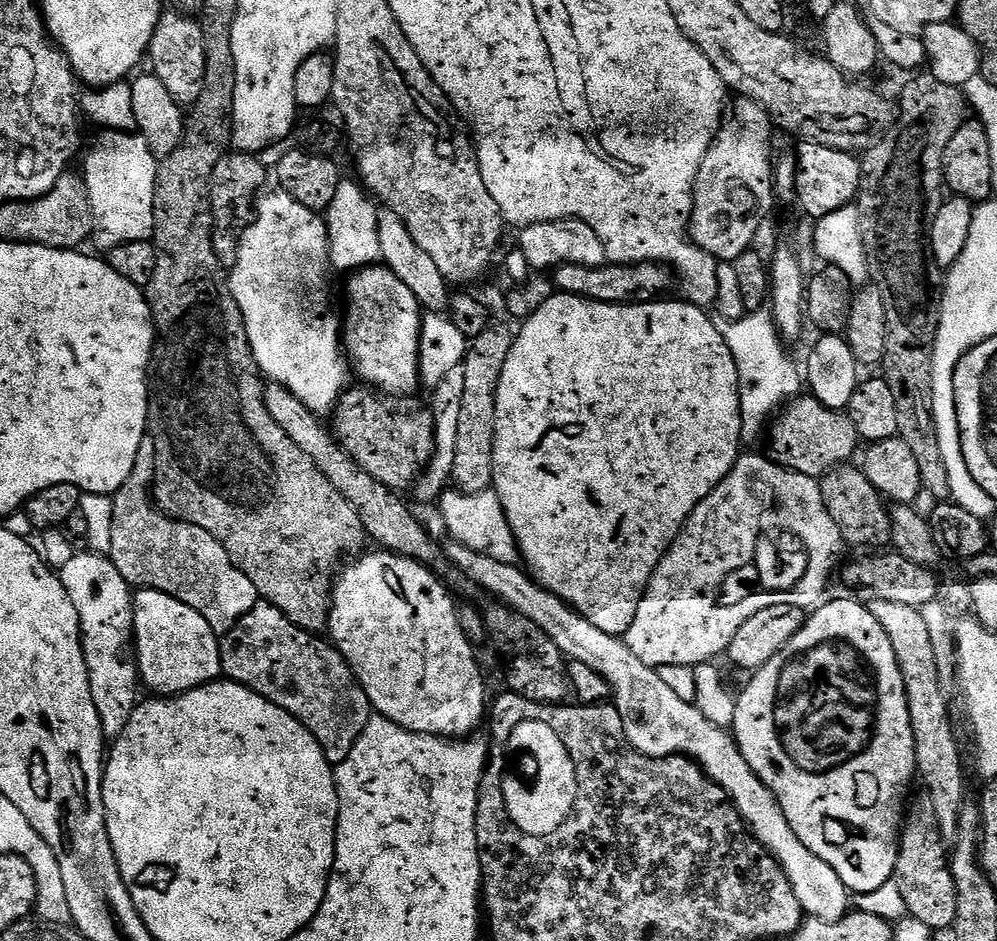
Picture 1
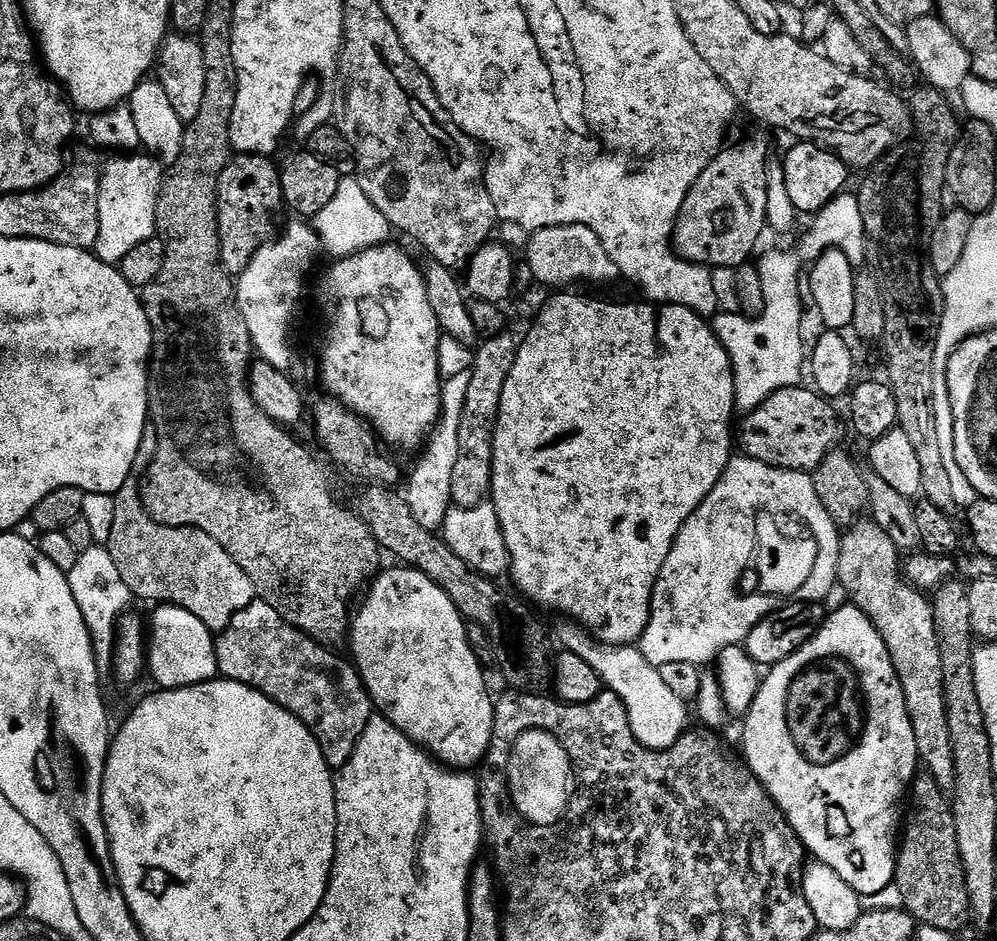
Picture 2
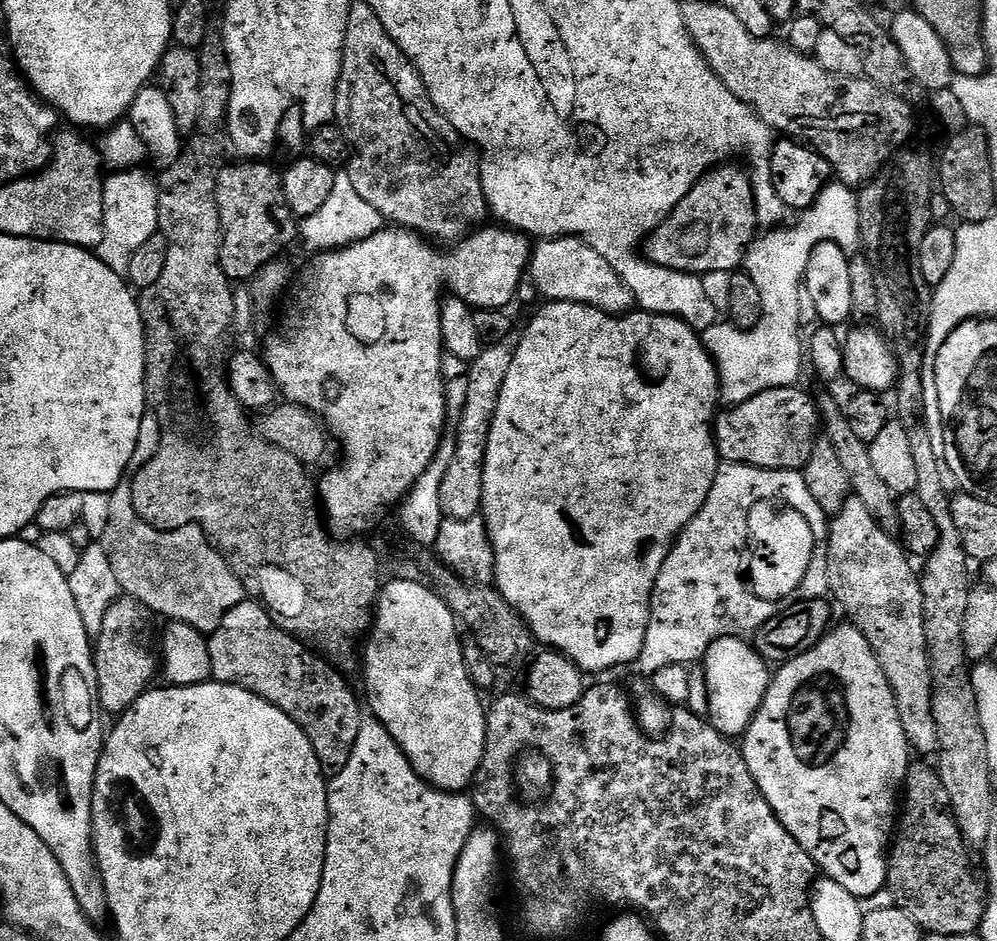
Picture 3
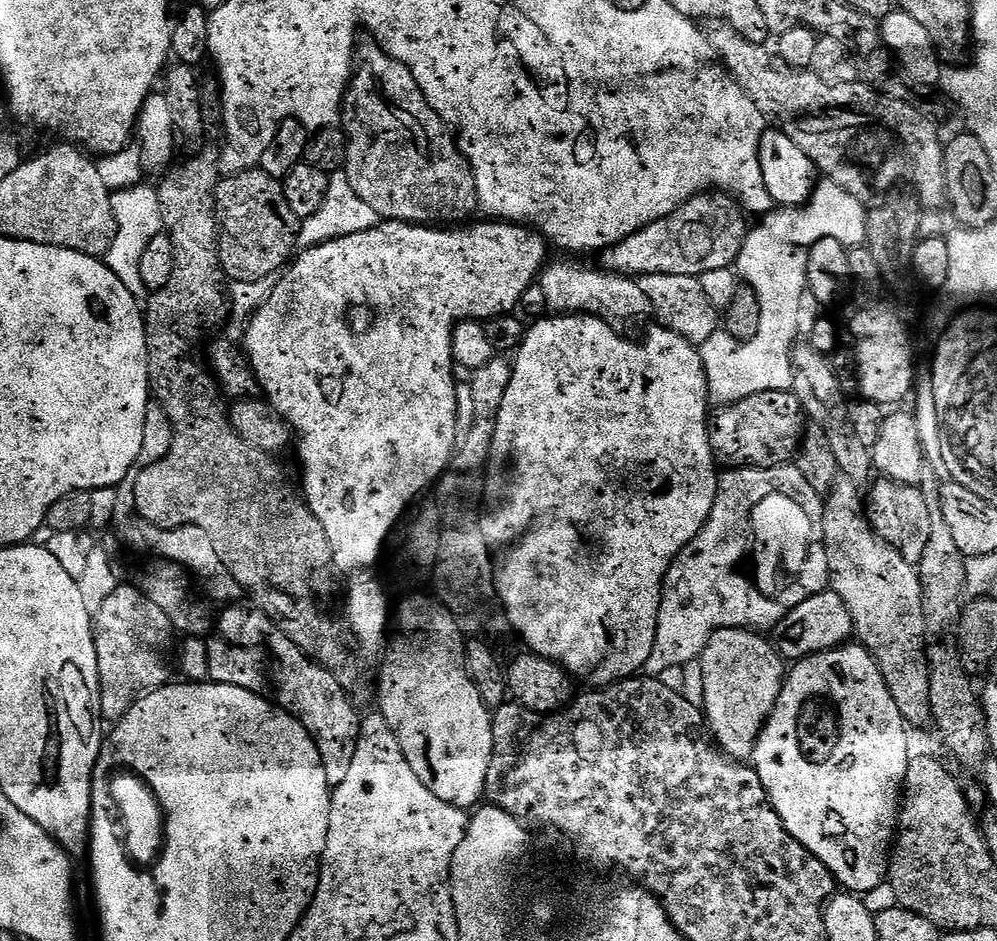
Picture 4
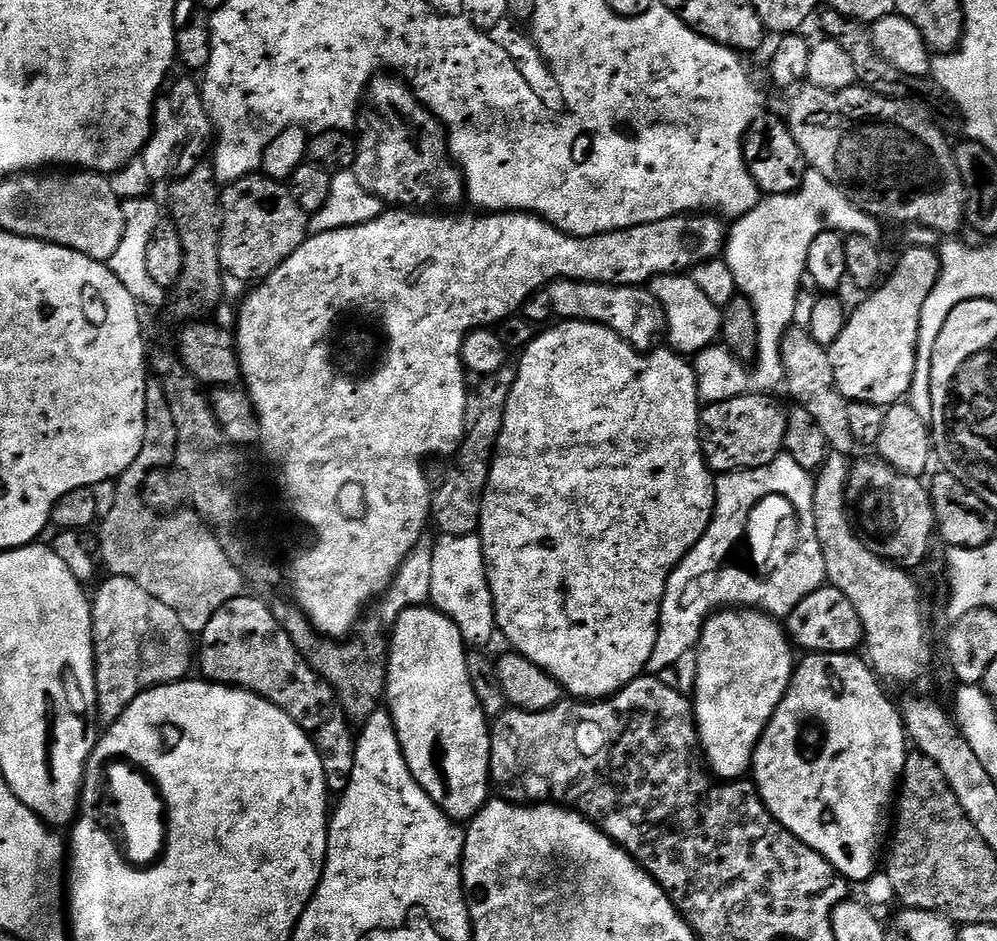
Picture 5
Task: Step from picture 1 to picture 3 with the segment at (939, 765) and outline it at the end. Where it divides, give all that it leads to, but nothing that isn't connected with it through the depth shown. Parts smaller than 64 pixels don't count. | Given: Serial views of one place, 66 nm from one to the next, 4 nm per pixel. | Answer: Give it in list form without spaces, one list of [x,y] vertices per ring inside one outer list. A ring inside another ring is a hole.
[[[853,494],[840,513],[830,520],[830,568],[838,584],[840,580],[840,596],[853,616],[849,617],[872,644],[888,676],[911,747],[915,751],[917,748],[920,752],[936,752],[940,747],[940,734],[934,718],[932,666],[920,576],[917,569],[916,572],[912,569],[913,561],[905,545],[896,539],[870,514],[866,502]]]

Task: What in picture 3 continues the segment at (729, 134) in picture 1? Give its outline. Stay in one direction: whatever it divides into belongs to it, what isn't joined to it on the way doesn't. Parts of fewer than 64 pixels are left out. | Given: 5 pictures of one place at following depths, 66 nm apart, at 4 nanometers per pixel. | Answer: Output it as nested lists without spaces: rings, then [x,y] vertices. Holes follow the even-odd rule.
[[[717,166],[708,175],[703,176],[697,184],[678,202],[678,206],[664,219],[652,235],[647,237],[647,259],[659,264],[661,268],[673,268],[682,272],[696,273],[704,277],[712,271],[735,273],[747,261],[748,252],[758,239],[758,211],[755,202],[754,180],[740,168]]]

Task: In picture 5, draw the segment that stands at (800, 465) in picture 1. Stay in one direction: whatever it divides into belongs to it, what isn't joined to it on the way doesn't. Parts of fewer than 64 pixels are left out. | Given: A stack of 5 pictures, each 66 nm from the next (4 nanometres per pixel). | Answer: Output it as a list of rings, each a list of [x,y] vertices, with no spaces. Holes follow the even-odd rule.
[[[753,394],[703,405],[700,414],[700,445],[704,451],[704,460],[713,473],[761,468],[782,455],[788,408],[780,405],[774,397],[772,394]]]

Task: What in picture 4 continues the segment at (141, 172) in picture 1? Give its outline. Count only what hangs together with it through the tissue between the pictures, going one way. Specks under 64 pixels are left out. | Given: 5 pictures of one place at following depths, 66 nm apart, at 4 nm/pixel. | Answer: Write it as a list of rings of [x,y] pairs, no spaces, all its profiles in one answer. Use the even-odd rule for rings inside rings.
[[[141,182],[134,188],[121,188],[112,192],[116,234],[114,242],[108,247],[104,256],[108,268],[118,274],[120,281],[137,298],[143,297],[148,290],[140,274],[142,256],[153,238],[164,228],[159,191],[155,187],[147,188],[146,185],[147,183]]]

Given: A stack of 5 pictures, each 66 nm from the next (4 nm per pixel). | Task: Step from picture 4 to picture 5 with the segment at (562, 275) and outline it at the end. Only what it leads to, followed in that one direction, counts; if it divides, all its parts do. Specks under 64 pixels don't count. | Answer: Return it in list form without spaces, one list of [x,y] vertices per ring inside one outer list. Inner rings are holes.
[[[563,279],[547,285],[547,292],[548,300],[560,320],[592,320],[596,324],[604,324],[634,348],[655,349],[665,335],[663,306],[647,287],[588,284],[585,280]]]

